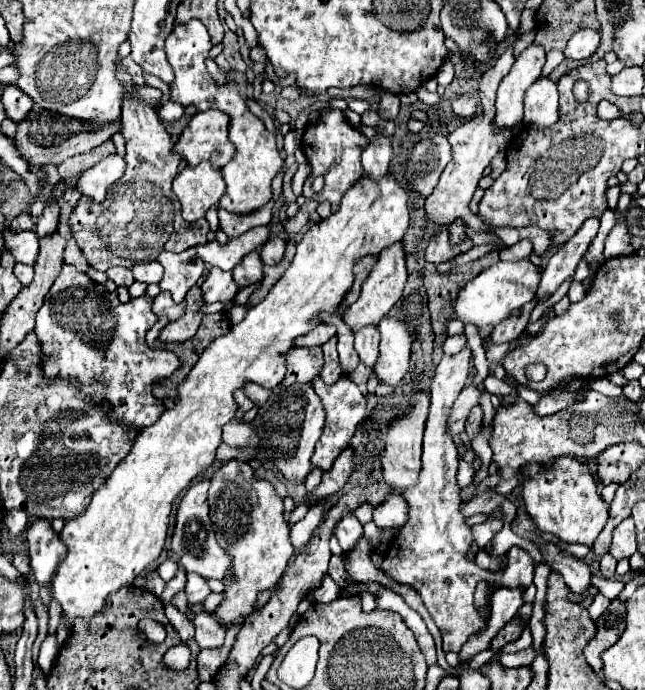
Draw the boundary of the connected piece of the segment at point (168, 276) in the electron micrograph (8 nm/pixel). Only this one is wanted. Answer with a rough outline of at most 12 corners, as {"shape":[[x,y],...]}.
{"shape":[[194,248],[180,254],[162,252],[164,266],[160,288],[168,290],[174,302],[204,272]]}

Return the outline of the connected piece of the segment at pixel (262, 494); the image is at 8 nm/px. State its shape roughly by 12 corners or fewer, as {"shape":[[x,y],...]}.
{"shape":[[230,460],[212,476],[232,556],[214,610],[228,628],[280,582],[294,548],[282,498]]}

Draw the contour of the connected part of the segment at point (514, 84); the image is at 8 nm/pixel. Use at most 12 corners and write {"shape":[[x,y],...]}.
{"shape":[[528,46],[502,78],[494,124],[522,122],[524,92],[546,62],[540,46]]}

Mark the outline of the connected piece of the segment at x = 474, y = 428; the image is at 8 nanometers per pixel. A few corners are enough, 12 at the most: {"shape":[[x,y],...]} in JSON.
{"shape":[[480,406],[472,408],[465,431],[468,436],[478,436],[484,414]]}

